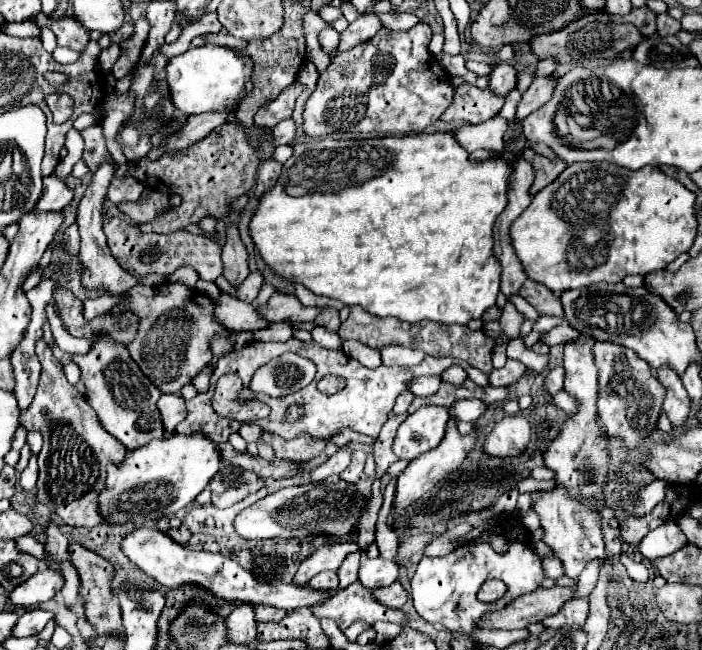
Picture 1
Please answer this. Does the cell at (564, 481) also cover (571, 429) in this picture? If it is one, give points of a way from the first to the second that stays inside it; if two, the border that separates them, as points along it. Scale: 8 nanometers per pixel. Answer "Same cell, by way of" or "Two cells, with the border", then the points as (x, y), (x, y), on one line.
Same cell, by way of (566, 455)

